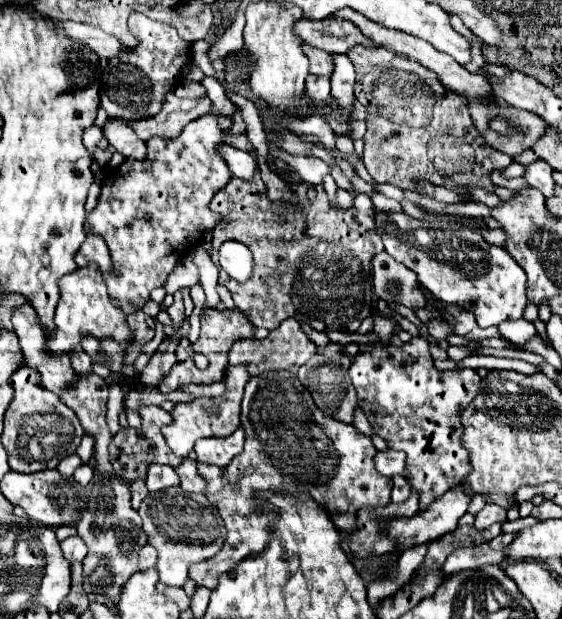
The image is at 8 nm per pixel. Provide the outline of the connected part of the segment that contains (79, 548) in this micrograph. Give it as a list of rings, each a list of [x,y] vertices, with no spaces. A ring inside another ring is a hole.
[[[67,537],[65,541],[61,541],[61,551],[65,555],[67,561],[83,561],[87,555],[87,545],[83,543],[81,537]]]

